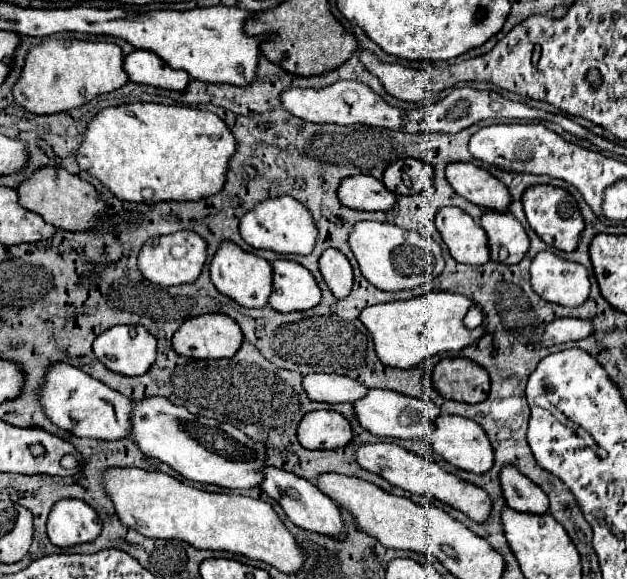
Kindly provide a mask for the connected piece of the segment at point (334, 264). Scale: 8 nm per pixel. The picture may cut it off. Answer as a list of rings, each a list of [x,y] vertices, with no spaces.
[[[325,250],[319,258],[319,272],[329,286],[329,290],[335,294],[335,298],[345,298],[351,292],[353,286],[353,268],[345,254],[339,250]]]

